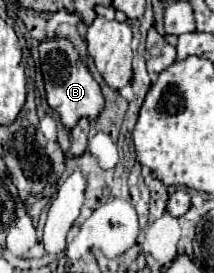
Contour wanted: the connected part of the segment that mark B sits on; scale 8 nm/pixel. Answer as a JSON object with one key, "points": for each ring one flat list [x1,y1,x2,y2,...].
{"points":[[54,39,44,41,40,45,40,67,44,77,44,89,46,89,46,101,50,109,54,109,60,115,60,123,66,129,72,129,82,117,94,119,98,113,102,113,102,93,96,79,90,75,88,67,80,61,76,49,68,39]]}

